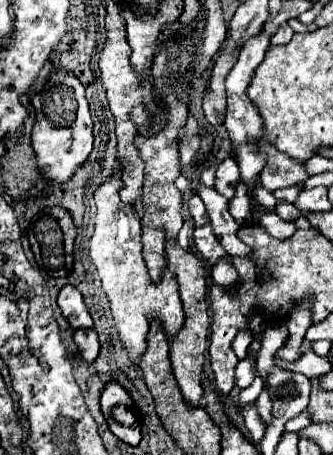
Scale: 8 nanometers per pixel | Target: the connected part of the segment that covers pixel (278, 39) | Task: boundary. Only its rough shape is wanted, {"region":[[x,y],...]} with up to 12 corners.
{"region":[[289,23],[279,25],[271,45],[285,45],[293,37]]}

